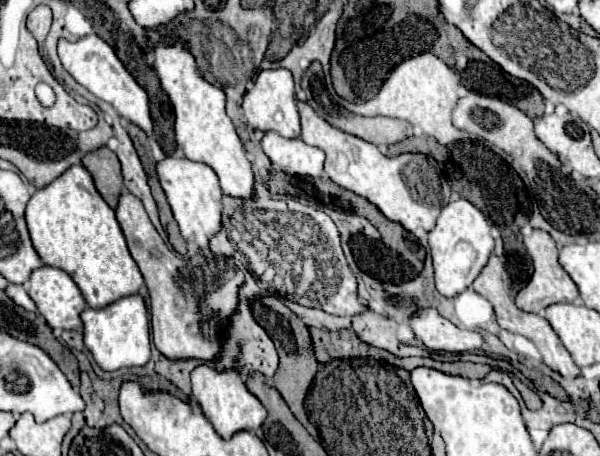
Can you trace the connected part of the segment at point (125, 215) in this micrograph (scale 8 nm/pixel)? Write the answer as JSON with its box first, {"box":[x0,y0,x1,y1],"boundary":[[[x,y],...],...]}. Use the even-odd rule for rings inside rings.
{"box":[115,190,245,362],"boundary":[[[127,190],[119,198],[119,206],[115,214],[127,238],[129,252],[137,262],[145,278],[145,284],[149,288],[151,328],[157,350],[169,360],[195,358],[203,362],[217,362],[221,350],[221,332],[223,328],[227,328],[231,316],[237,310],[239,286],[245,284],[245,274],[241,270],[235,270],[237,264],[233,262],[233,258],[225,258],[225,256],[187,258],[175,252],[177,262],[171,262],[171,258],[163,258],[163,254],[167,252],[163,250],[163,238],[159,236],[155,226],[151,226],[151,220],[147,218],[147,212],[139,202],[139,198],[135,198]],[[221,270],[227,274],[227,282],[223,282],[223,286],[215,286],[209,290],[209,272],[219,274]],[[203,288],[207,294],[203,294]],[[197,298],[201,298],[201,302],[197,302]]]}

